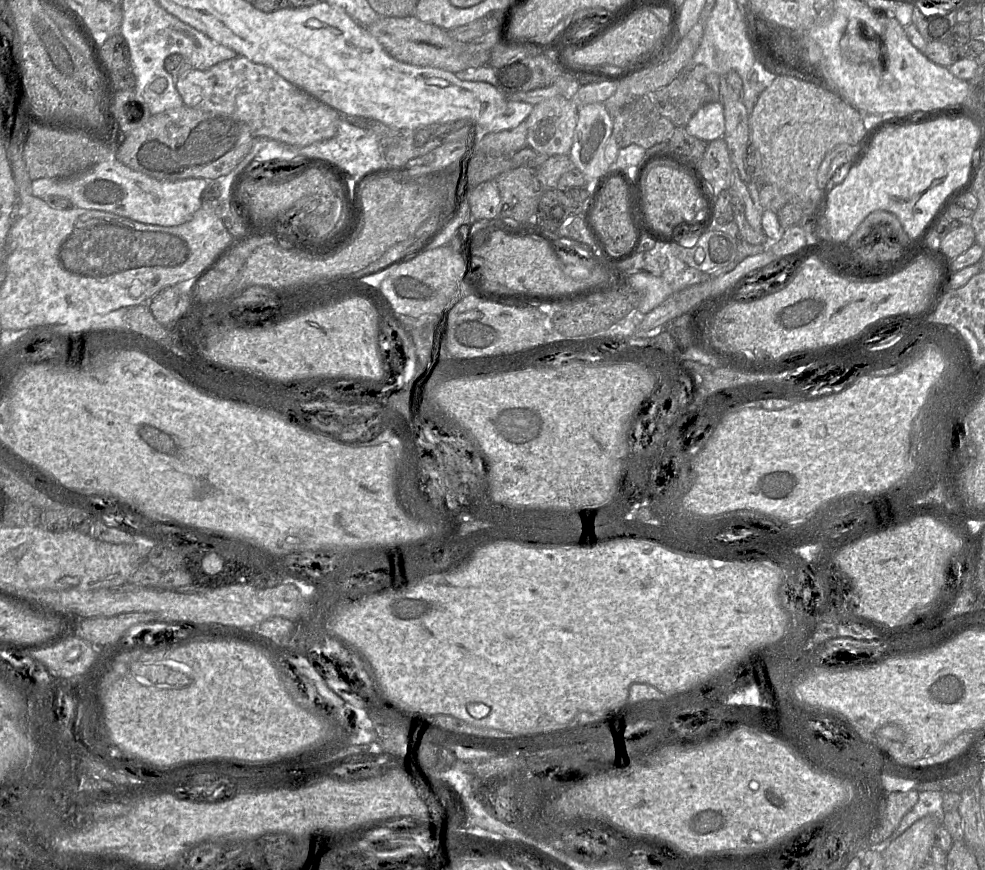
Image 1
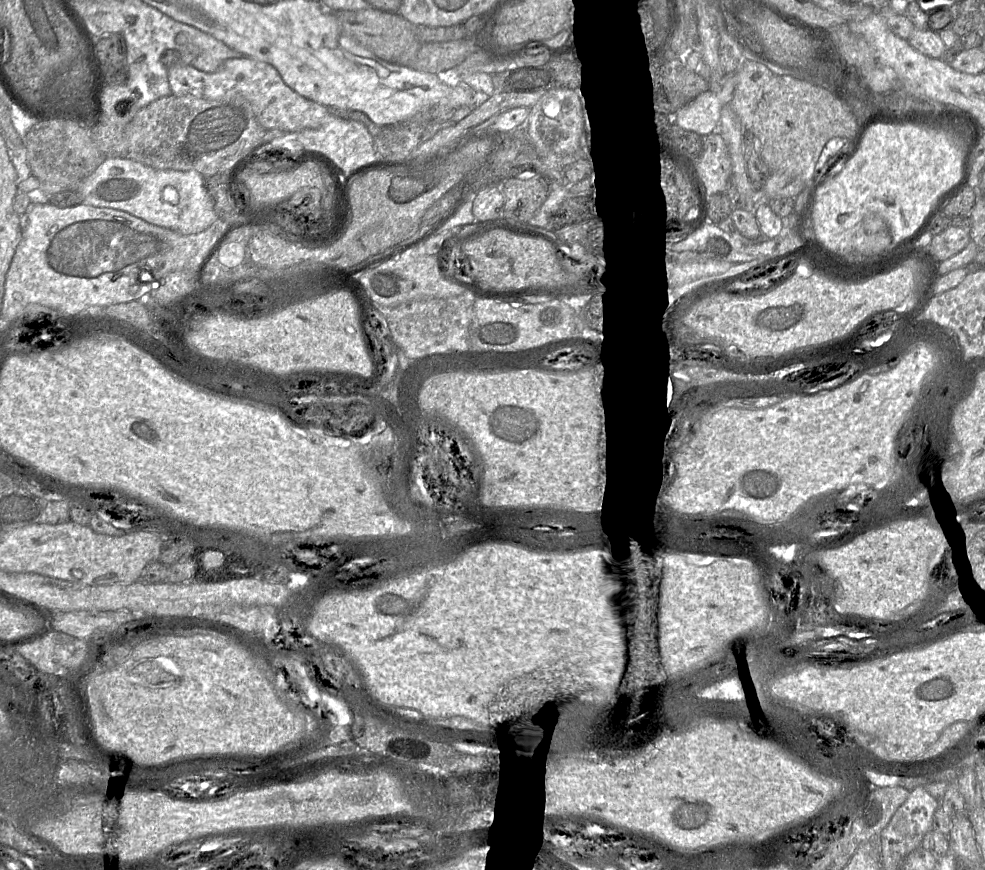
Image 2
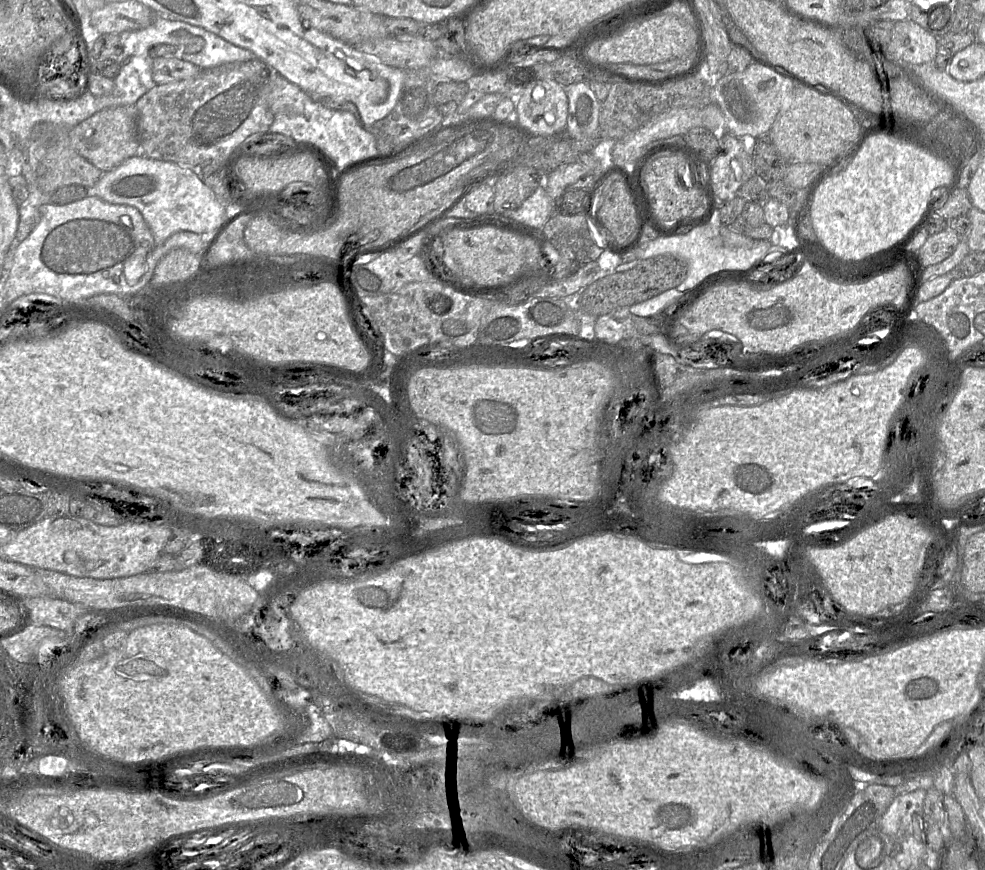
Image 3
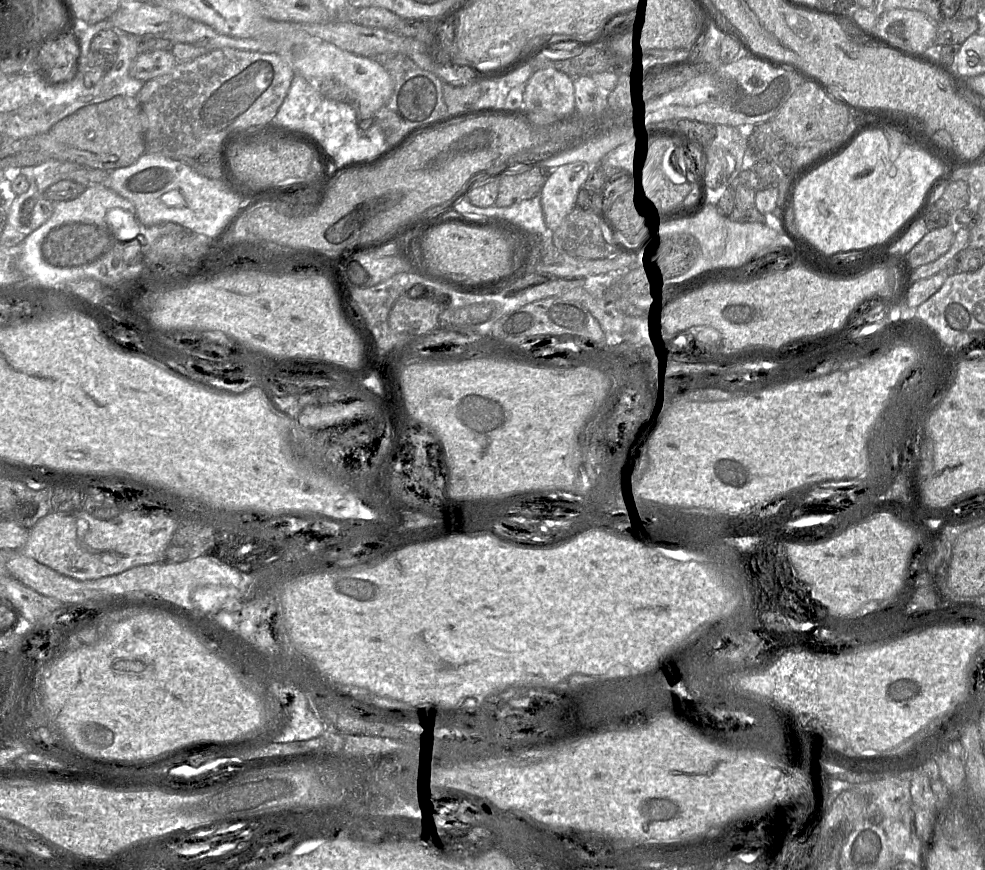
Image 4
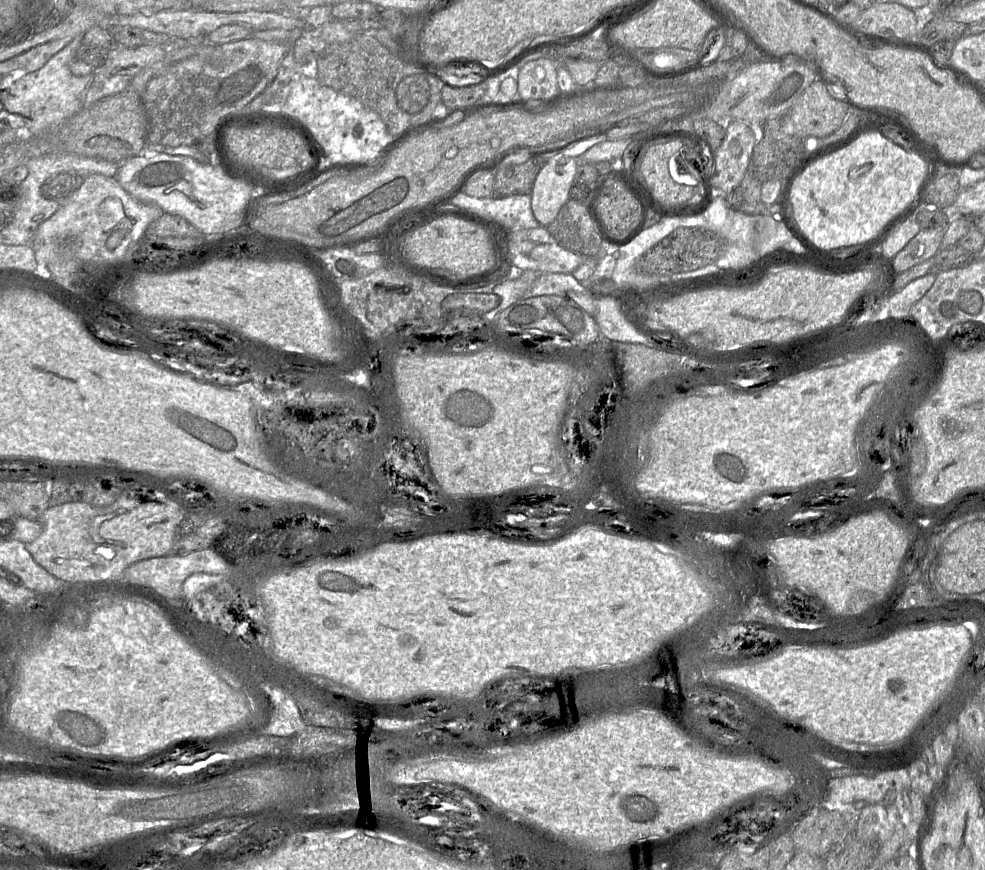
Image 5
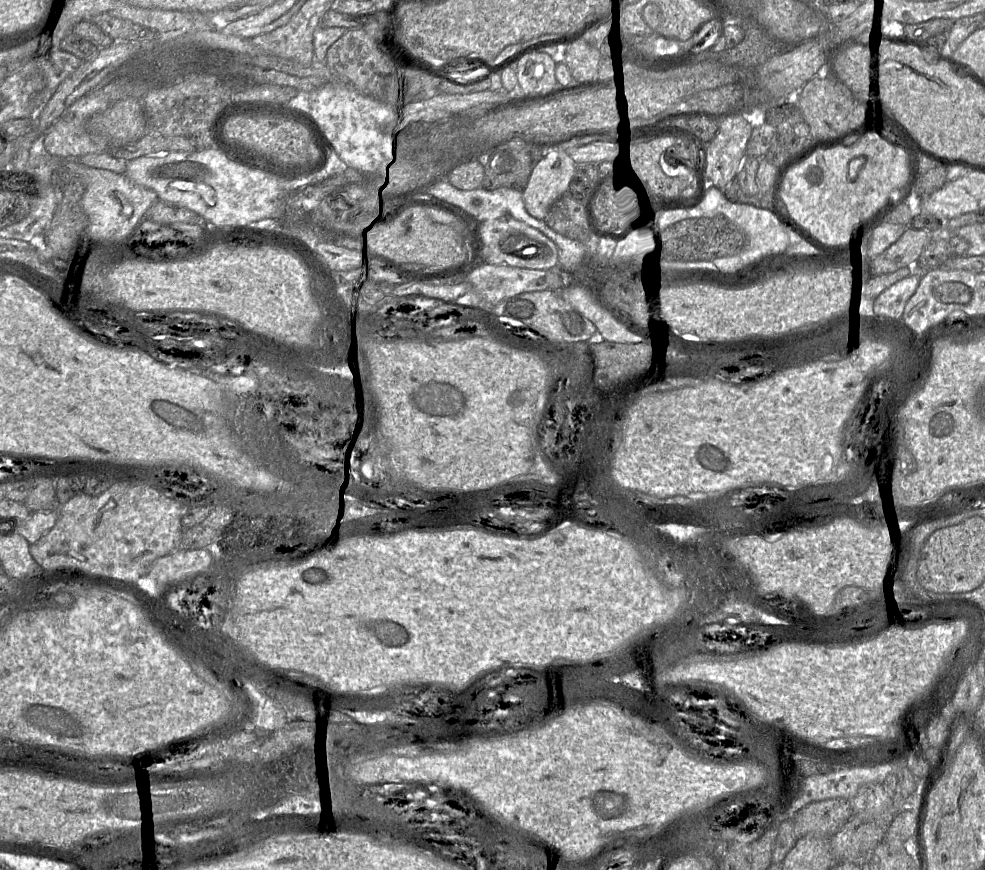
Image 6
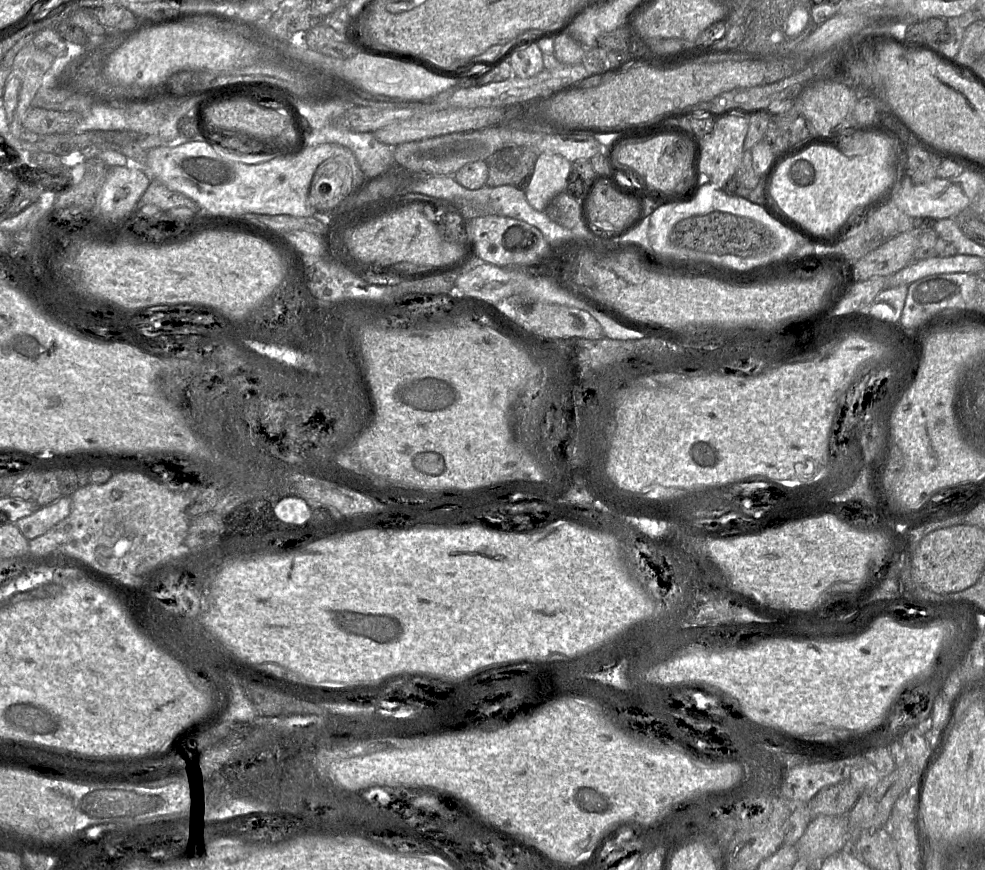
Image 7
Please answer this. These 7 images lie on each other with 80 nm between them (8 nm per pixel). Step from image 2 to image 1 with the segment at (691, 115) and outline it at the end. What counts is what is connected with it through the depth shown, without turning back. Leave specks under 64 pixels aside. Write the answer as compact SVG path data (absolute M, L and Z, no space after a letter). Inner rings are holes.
M713 100L701 106L691 117L686 131L706 143L722 138L725 132L723 105L719 100Z

